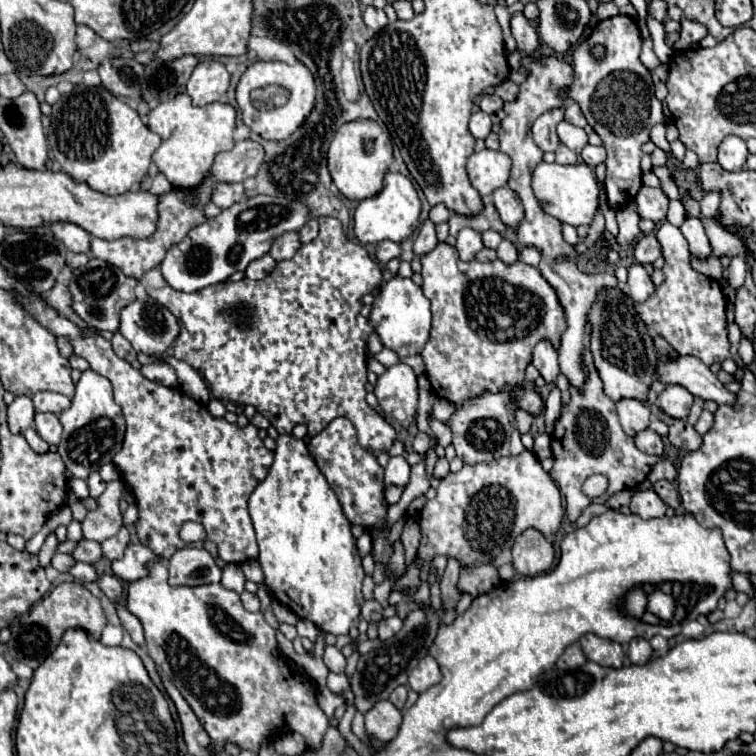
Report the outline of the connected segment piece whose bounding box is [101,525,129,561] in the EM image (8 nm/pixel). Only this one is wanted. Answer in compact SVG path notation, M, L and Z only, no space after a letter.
M123 525L123 529L119 529L119 533L115 537L109 537L107 541L101 543L101 549L103 549L103 555L113 561L113 559L119 559L123 555L127 545L129 545L129 531Z

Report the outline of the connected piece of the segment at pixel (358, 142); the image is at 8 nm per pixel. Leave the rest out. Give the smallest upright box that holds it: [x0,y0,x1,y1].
[327,119,393,201]

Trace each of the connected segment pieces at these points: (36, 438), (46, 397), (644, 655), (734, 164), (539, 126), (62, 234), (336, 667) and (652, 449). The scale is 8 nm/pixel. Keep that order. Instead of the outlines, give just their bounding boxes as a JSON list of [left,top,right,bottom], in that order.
[[23,427,49,453],[33,391,71,413],[627,637,653,665],[719,137,749,171],[531,109,563,151],[51,223,91,253],[323,645,347,673],[635,429,663,455]]

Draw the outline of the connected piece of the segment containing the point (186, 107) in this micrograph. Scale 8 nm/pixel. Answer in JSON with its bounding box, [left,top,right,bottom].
[147,93,235,189]

